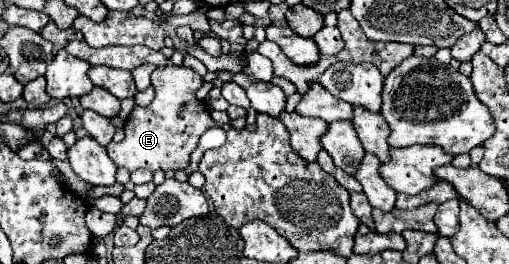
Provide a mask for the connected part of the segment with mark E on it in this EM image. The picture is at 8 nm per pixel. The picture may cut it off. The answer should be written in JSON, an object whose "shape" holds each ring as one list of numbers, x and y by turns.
{"shape":[[166,65,154,69,152,87,156,93,154,101,146,107,134,107,124,125,124,139,120,143,110,141,108,155,116,167,126,167,128,171,186,169,190,165,192,151,198,147,200,135,208,127,218,125,210,117,210,107,194,97,194,93,202,87,202,77,184,65]]}

